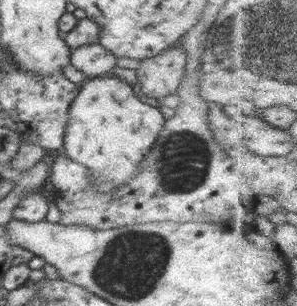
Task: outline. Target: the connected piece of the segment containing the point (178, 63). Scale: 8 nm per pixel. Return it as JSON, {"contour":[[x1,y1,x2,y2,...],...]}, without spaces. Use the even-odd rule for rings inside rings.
{"contour":[[179,44,164,49,156,56,140,60,136,76,147,100,158,100,178,93,176,89,185,76,186,61,186,51]]}

